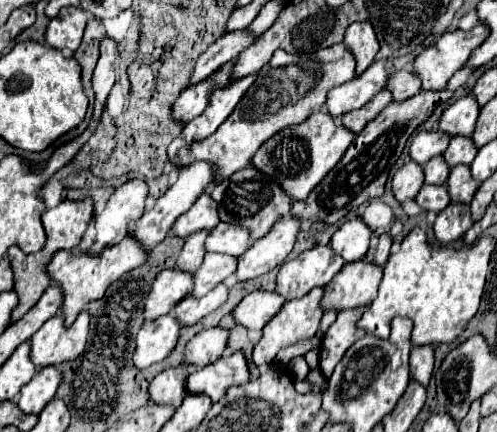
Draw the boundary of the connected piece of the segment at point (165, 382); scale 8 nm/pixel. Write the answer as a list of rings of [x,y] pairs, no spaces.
[[[187,363],[161,371],[149,385],[151,401],[159,405],[179,407],[185,397],[185,379],[191,375],[191,371],[193,367]]]

